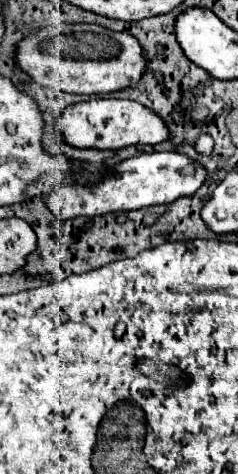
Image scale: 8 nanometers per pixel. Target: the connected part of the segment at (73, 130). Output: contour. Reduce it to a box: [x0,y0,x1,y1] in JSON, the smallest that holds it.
[58,100,170,150]

